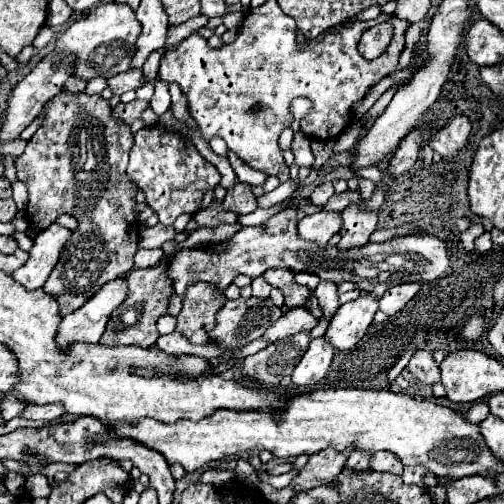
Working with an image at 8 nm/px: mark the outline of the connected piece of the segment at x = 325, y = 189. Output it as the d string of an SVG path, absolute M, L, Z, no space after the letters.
M320 183L320 185L314 189L314 193L310 195L310 199L312 199L314 205L324 205L332 195L334 195L332 183Z

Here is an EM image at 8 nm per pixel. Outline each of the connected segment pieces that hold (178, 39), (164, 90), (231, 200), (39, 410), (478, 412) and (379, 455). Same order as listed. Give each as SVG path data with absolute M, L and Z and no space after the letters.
M200 15L200 17L194 17L192 21L186 21L186 23L180 23L180 25L174 25L168 29L168 39L166 39L166 51L168 49L174 49L178 47L178 43L182 43L182 39L186 39L188 35L196 33L200 27L204 27L208 23L208 17L206 15Z
M156 77L156 79L154 79L154 87L156 87L156 91L154 91L154 97L152 97L152 101L150 101L150 107L154 109L156 115L162 115L162 113L170 107L168 85L166 85L160 77Z
M236 183L232 189L228 189L222 207L226 211L254 211L256 209L256 197L250 191L248 185Z
M28 405L22 413L22 417L26 419L42 419L42 421L52 421L56 417L60 417L64 413L64 409L60 409L60 405Z
M478 401L478 403L472 405L472 409L470 409L464 417L466 417L470 423L480 423L480 421L484 421L488 415L490 415L488 403L486 403L486 401Z
M376 451L374 457L372 457L370 469L374 469L374 471L388 471L388 473L394 473L394 475L402 475L404 465L400 463L400 459L394 453Z

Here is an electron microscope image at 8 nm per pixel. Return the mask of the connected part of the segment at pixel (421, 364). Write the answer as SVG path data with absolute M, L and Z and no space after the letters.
M416 351L412 357L410 357L410 363L408 363L408 371L422 383L426 385L432 385L436 381L440 381L440 369L436 365L436 361L432 359L432 353L430 351Z

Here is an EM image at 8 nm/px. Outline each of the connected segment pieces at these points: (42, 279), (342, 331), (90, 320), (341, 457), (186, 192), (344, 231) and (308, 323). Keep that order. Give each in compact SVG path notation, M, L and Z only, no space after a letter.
M52 223L48 229L38 233L34 239L34 247L30 251L28 263L22 265L20 269L16 269L12 277L26 289L42 287L46 283L48 275L52 273L52 269L56 267L60 251L68 243L70 235L72 235L72 231L58 223Z
M362 291L358 299L340 305L326 331L328 341L334 345L334 349L350 349L364 337L374 319L374 313L378 311L378 303L380 297Z
M120 275L90 297L88 303L84 303L78 311L66 315L60 323L60 345L70 345L76 341L86 343L98 343L104 327L108 323L110 313L124 303L128 295L128 279L126 275Z
M352 445L344 451L336 451L334 447L328 447L316 455L310 457L308 465L300 469L300 475L292 481L292 485L296 487L296 491L308 491L312 487L322 485L324 481L334 481L338 477L338 473L342 471L348 455L352 453Z
M158 123L134 133L126 173L138 183L140 191L146 195L146 203L158 213L158 219L164 225L172 225L182 213L196 213L204 193L220 183L218 169L208 163L190 141L184 141L184 137L178 137L178 133L172 133Z
M350 205L342 211L342 221L344 225L340 229L342 239L338 243L338 249L348 251L348 249L358 249L368 245L370 235L374 233L378 215L376 211L366 213L360 205Z
M294 307L294 309L288 309L276 323L272 323L262 337L268 343L274 343L274 341L294 335L298 331L310 331L316 327L316 323L318 323L318 319L312 317L312 313L308 309Z

